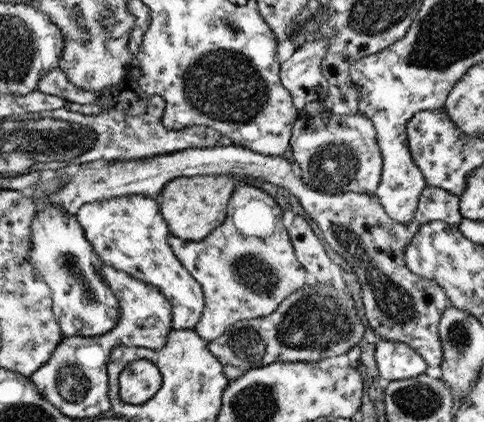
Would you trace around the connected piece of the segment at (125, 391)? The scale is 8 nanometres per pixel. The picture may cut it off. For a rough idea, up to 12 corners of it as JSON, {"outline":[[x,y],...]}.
{"outline":[[138,359],[120,373],[119,395],[137,406],[162,385],[158,367]]}

